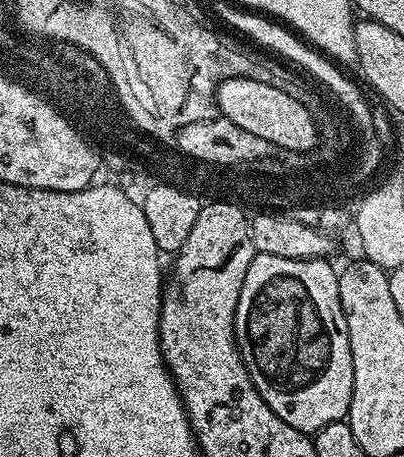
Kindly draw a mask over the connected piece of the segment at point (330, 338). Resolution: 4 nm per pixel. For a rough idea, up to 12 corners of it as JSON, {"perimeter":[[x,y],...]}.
{"perimeter":[[255,254],[234,338],[268,409],[349,416],[338,271]]}

